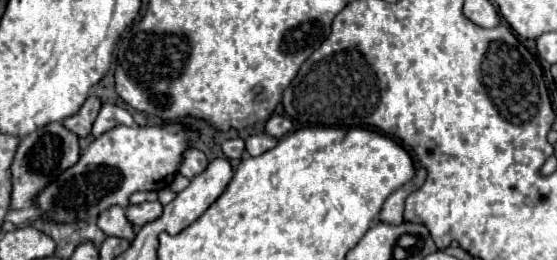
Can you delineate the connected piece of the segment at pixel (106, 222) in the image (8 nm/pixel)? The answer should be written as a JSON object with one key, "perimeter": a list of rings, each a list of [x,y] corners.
{"perimeter":[[[114,205],[114,207],[110,207],[110,209],[106,209],[106,211],[100,213],[98,227],[106,235],[126,237],[128,241],[132,241],[132,237],[134,237],[132,225],[130,225],[130,221],[126,219],[126,213],[124,213],[124,207],[118,207],[118,205]]]}

